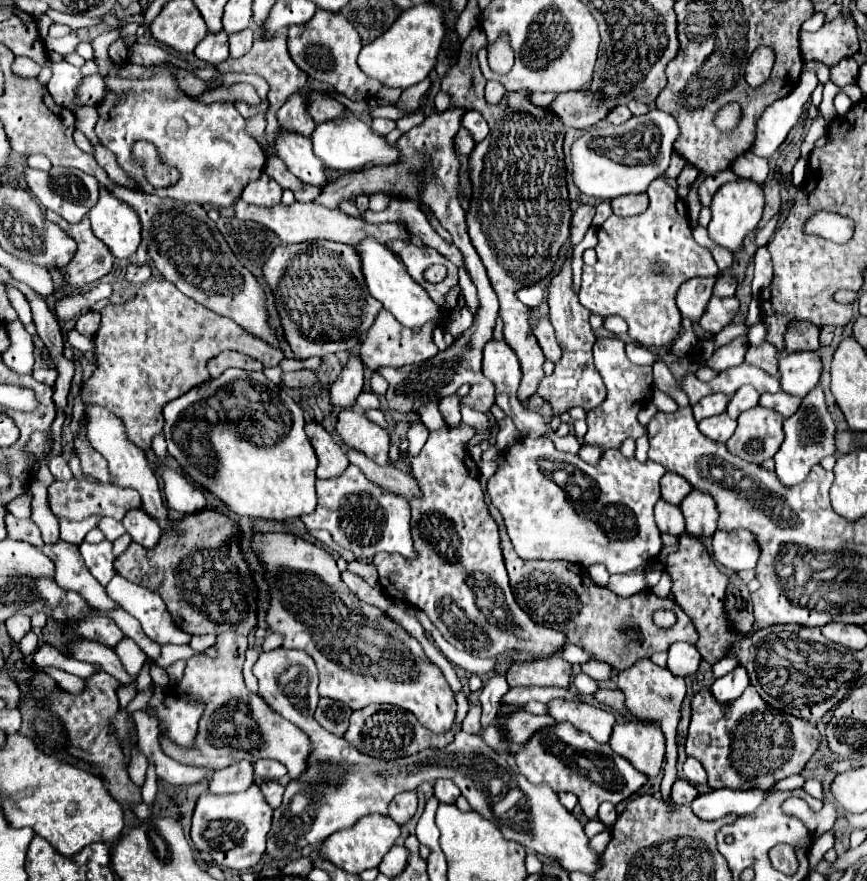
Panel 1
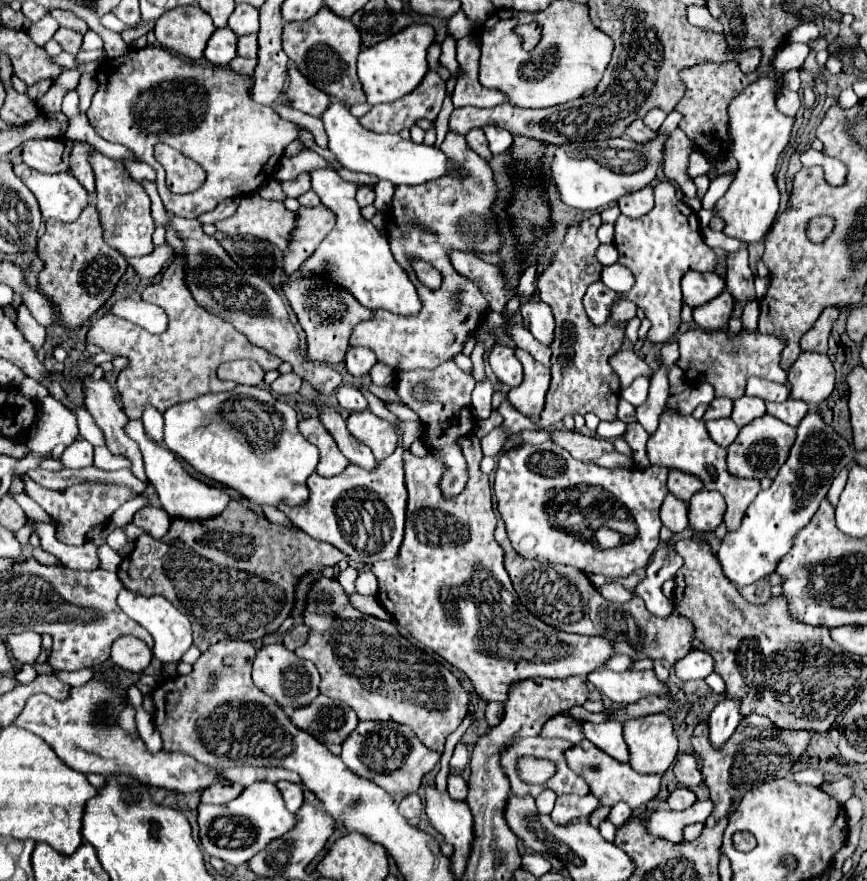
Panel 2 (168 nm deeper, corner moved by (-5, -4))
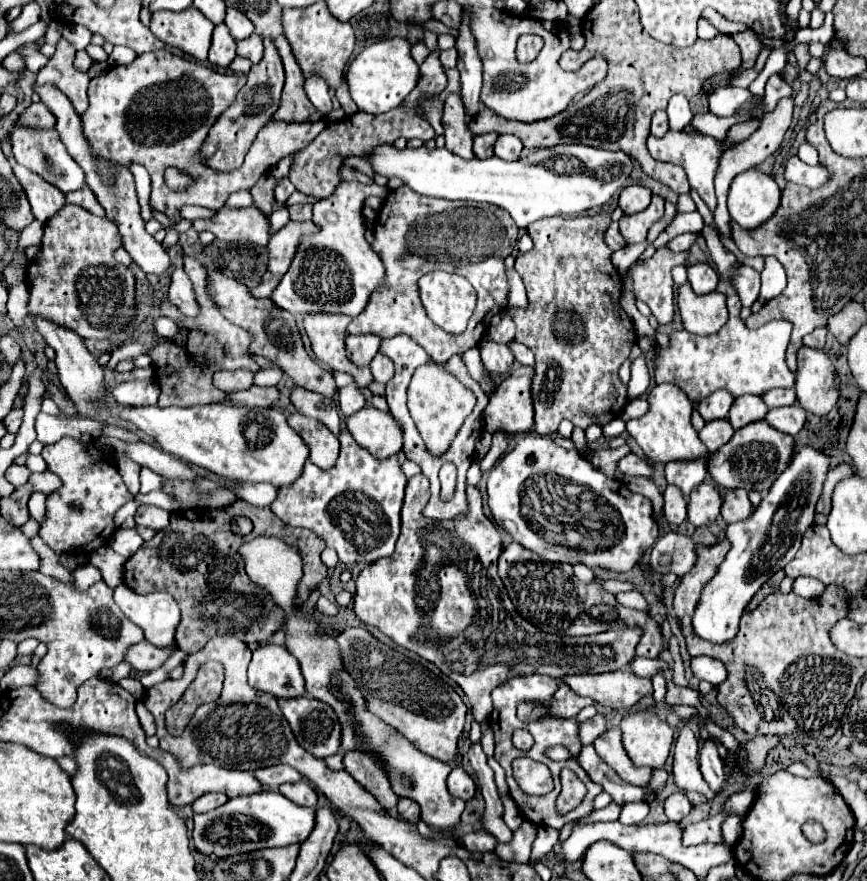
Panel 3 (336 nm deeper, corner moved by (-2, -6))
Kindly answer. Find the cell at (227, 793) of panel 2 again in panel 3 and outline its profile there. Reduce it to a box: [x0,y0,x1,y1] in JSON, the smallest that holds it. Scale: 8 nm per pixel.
[193,793,229,813]

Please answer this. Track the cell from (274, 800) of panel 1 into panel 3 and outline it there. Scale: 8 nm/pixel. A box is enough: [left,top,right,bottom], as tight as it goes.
[279,781,317,807]

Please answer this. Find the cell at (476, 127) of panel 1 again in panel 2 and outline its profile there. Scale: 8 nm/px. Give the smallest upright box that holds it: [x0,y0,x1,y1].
[484,127,514,155]

